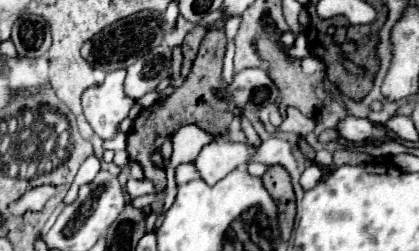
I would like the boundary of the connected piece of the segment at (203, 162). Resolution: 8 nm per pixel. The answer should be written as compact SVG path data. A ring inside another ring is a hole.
M214 140L202 148L194 164L200 172L200 178L204 178L208 184L216 184L220 178L224 178L234 168L248 164L254 150L256 146L248 142L240 144L240 142Z

